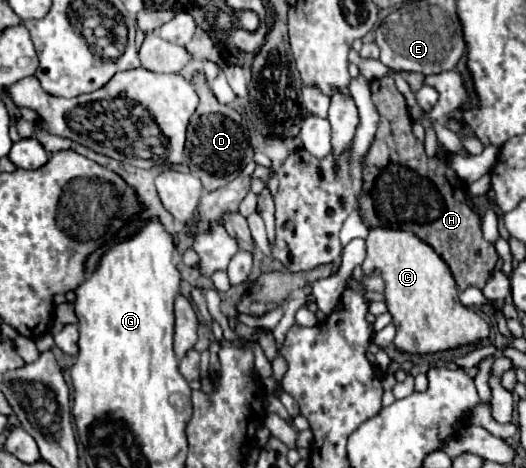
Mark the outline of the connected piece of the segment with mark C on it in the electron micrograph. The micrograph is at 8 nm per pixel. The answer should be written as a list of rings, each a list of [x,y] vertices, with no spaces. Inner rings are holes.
[[[374,227],[366,237],[366,245],[368,255],[362,269],[364,275],[372,275],[374,269],[382,271],[386,283],[386,305],[396,325],[394,345],[398,349],[406,353],[436,353],[488,337],[488,323],[474,309],[460,303],[458,287],[446,261],[428,243],[422,243],[418,235]]]

